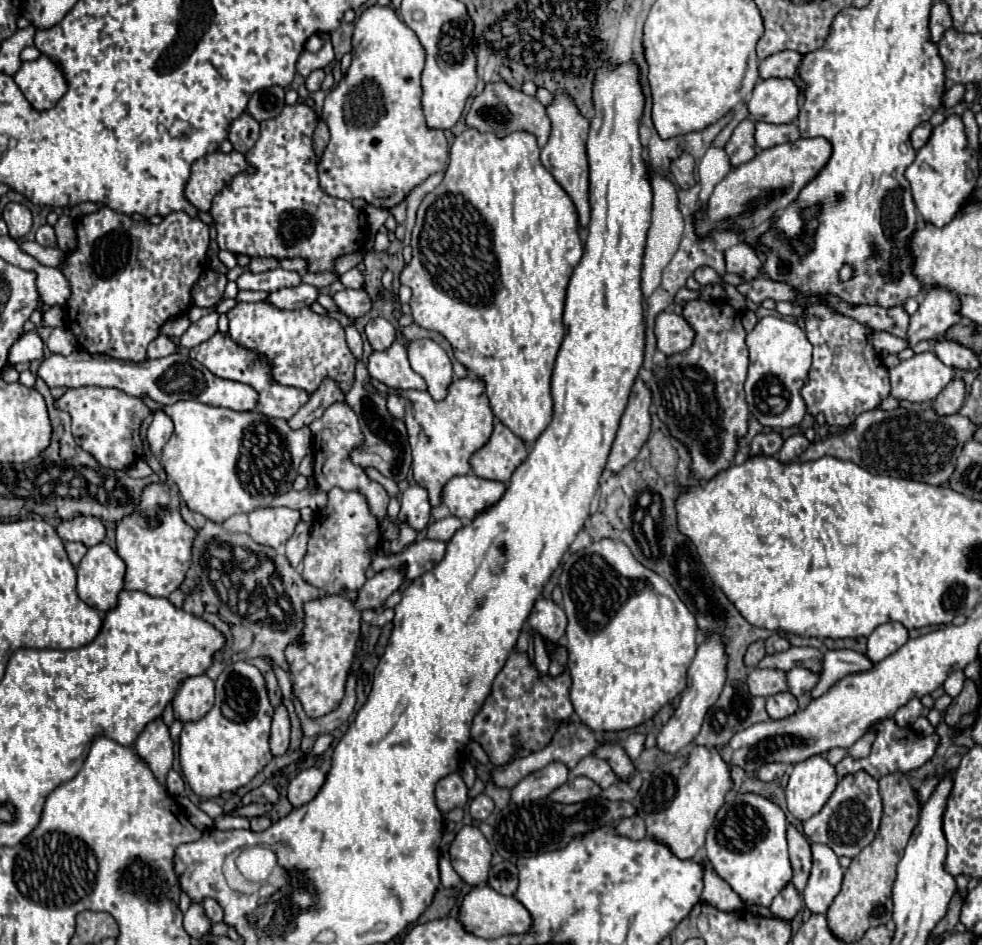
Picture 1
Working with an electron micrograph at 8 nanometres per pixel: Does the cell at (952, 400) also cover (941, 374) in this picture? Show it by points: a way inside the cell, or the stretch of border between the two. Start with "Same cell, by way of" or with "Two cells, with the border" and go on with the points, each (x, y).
Two cells, with the border (933, 401), (955, 376)

